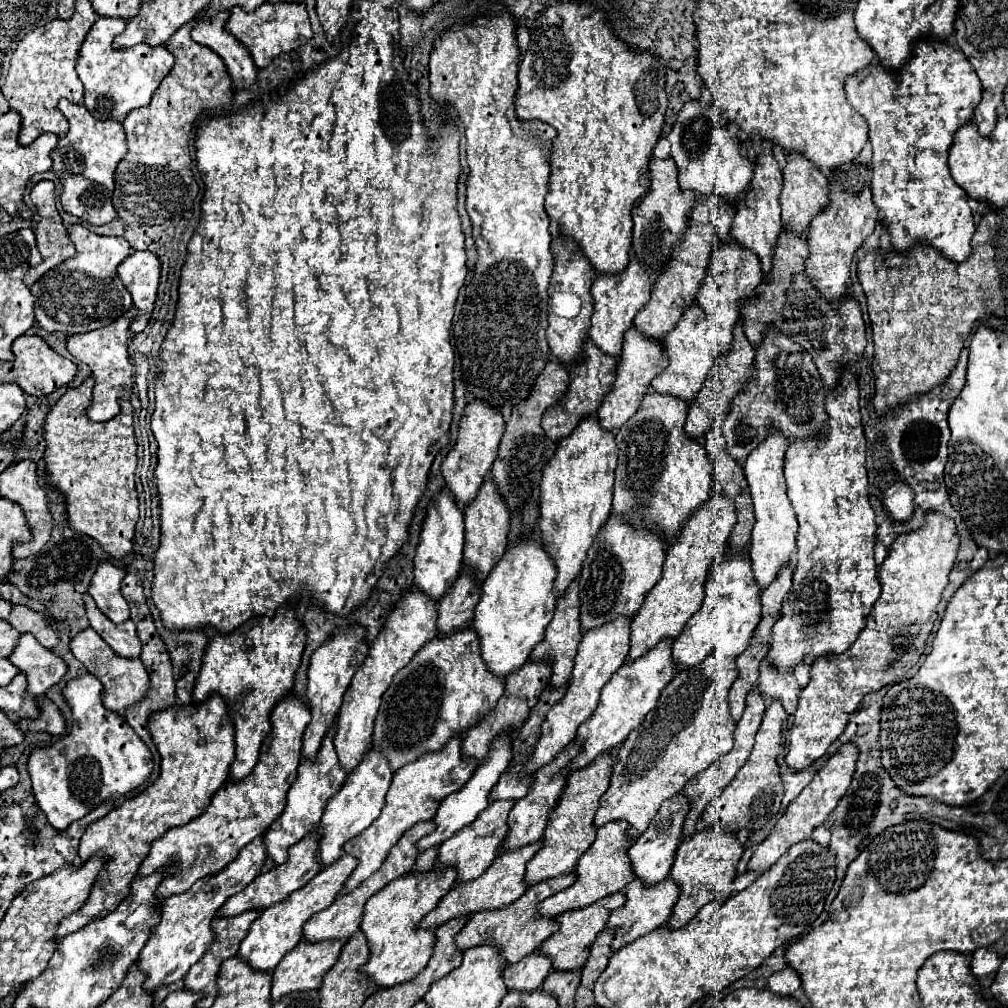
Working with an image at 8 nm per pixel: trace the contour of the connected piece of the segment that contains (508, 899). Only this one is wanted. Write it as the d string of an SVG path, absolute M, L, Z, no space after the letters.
M537 841L537 843L531 843L529 847L519 847L517 851L501 851L483 875L479 875L477 879L473 879L469 883L461 883L461 885L453 887L437 903L437 907L429 915L425 915L425 919L421 921L421 927L425 929L425 927L441 925L441 923L445 923L449 919L455 919L459 915L473 915L473 913L485 911L485 909L501 909L501 907L511 905L513 901L517 901L527 891L525 865L541 849L541 845L543 845L543 841Z

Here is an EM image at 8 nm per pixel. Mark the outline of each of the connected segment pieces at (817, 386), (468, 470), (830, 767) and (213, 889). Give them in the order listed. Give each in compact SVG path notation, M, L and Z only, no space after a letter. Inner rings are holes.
M769 327L763 331L763 341L753 359L751 381L745 383L741 395L733 399L729 415L725 417L721 429L727 441L727 451L739 463L767 437L769 427L781 429L789 439L803 439L819 435L827 423L827 413L823 407L825 385L811 361L811 355L797 343L789 341L779 329Z
M473 399L465 405L463 417L459 421L457 443L447 453L447 457L441 465L441 473L445 477L447 489L455 495L455 499L461 507L465 507L467 503L471 503L475 499L481 483L489 477L491 465L497 457L503 429L505 429L505 419L497 407L489 407L489 403L485 403L483 399Z
M845 743L841 745L841 749L823 765L821 771L815 773L813 781L799 793L799 797L795 797L787 811L781 815L781 819L777 821L777 825L773 827L773 831L769 833L769 837L755 849L751 861L749 861L749 871L755 871L755 873L763 873L767 871L791 845L811 837L813 829L817 825L821 825L829 813L837 807L839 799L845 795L847 787L851 785L851 779L853 779L853 773L855 773L855 763L857 763L857 747L853 743Z
M257 837L251 841L243 851L237 855L235 861L229 863L223 871L209 875L205 879L199 879L189 891L171 895L163 901L161 905L161 921L157 927L151 931L149 943L145 943L141 955L139 955L139 969L147 973L145 989L155 991L157 987L175 983L187 975L191 965L195 965L211 947L215 941L215 933L211 929L211 921L217 913L217 909L235 893L243 891L259 873L261 867L265 865L265 839Z

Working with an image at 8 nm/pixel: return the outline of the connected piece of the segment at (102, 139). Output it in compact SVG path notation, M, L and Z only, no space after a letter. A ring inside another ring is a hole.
M67 99L59 101L61 113L69 121L69 131L59 137L57 147L51 151L53 171L61 181L61 205L69 215L75 215L91 225L107 225L117 213L111 203L113 173L117 163L127 153L125 131L119 121L97 121L85 105L73 105Z

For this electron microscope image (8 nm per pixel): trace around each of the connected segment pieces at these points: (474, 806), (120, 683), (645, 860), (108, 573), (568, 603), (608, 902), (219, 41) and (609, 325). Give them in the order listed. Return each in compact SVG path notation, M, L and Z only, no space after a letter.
M501 739L501 743L497 743L497 747L493 747L493 755L489 755L489 763L485 763L485 767L477 767L475 773L473 773L473 777L463 785L463 789L457 791L457 793L453 793L453 795L449 795L449 797L441 803L441 807L437 809L437 815L435 815L437 829L435 829L433 833L425 835L425 837L417 843L419 851L425 851L425 849L429 849L429 847L433 847L433 845L441 845L441 843L447 841L451 835L455 835L459 829L463 829L465 825L473 823L473 819L489 805L489 791L493 789L493 783L497 783L501 771L505 771L505 767L509 765L509 755L513 755L513 753L509 751L509 743L511 743L511 739Z
M91 627L83 629L81 633L77 633L71 643L69 643L71 653L85 665L85 669L95 675L101 683L103 683L103 705L115 713L123 713L127 707L131 707L133 703L137 703L149 689L149 675L147 669L143 667L139 657L119 657Z
M677 793L673 799L667 799L665 803L661 803L661 809L653 817L653 823L649 823L649 827L641 835L641 839L637 839L633 843L633 847L629 849L629 859L631 859L633 871L639 879L643 879L643 883L659 883L669 875L675 851L683 837L681 831L683 831L687 813L689 813L689 799L685 795Z
M103 561L99 563L89 585L89 595L95 599L95 605L113 623L123 623L129 619L129 605L121 595L123 577L125 577L125 569L119 569Z
M575 579L565 595L561 595L557 599L557 607L555 607L555 615L545 631L545 639L541 643L537 643L537 647L533 649L533 659L539 659L539 661L547 661L553 669L553 675L551 675L551 685L553 687L563 687L569 677L571 677L571 669L573 669L573 659L577 655L577 647L581 643L581 623L579 623L579 581Z
M613 893L609 897L603 897L601 901L585 907L585 909L575 909L575 911L567 911L561 913L557 917L559 921L559 931L553 933L547 941L541 943L539 951L547 957L553 959L553 969L561 969L561 971L569 971L569 969L581 969L589 957L589 947L593 945L593 939L597 937L599 931L605 929L607 919L611 915L613 909L623 907L625 905L625 895L623 893Z
M221 11L213 17L199 13L193 19L191 39L201 45L207 45L225 61L235 87L251 87L257 79L255 65L249 57L249 51L237 39L233 39L233 35L225 33L223 27L227 17L229 17L229 11Z
M631 259L625 271L621 273L597 273L593 285L591 285L591 297L593 297L593 317L591 317L591 329L589 337L593 343L603 349L607 355L619 357L621 347L623 347L623 333L633 327L633 319L637 311L649 301L653 281L649 279L649 273L637 259Z

